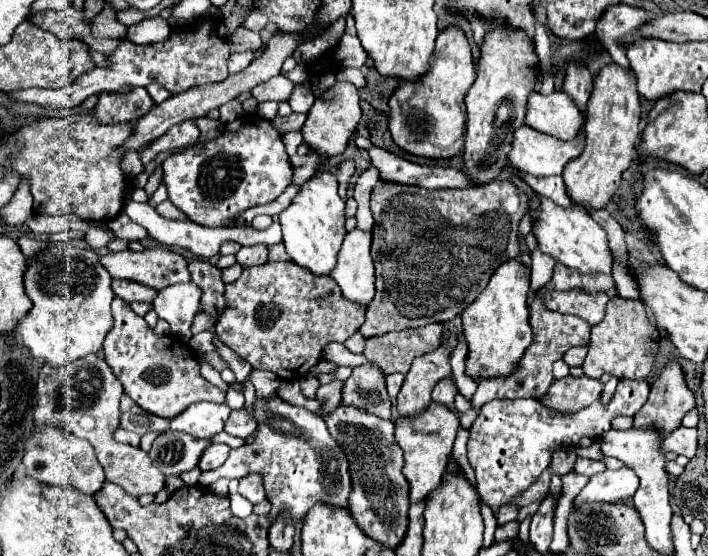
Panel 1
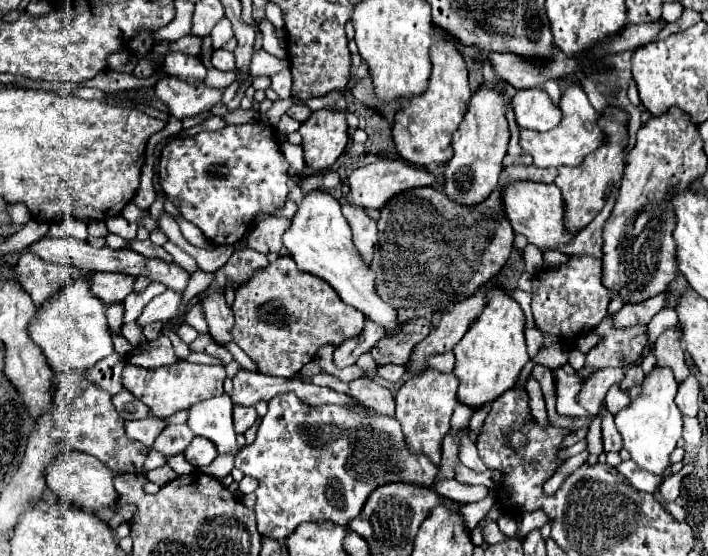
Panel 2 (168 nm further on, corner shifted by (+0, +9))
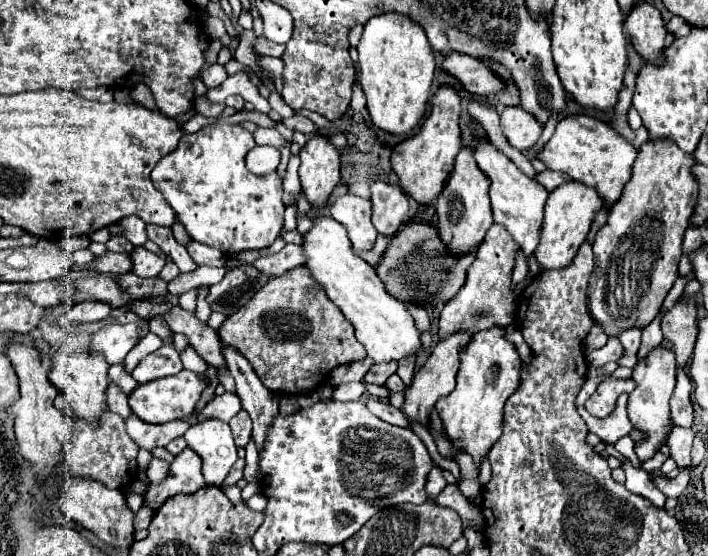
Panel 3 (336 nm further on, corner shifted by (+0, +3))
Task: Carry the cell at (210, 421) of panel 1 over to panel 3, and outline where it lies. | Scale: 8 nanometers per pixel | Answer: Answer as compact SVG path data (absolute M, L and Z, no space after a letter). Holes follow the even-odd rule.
M210 418L192 424L184 434L188 446L202 458L202 474L206 484L220 486L228 470L238 460L236 444L230 426L222 420Z

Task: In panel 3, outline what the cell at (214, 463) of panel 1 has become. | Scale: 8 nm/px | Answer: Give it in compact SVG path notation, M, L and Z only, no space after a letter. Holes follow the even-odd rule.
M186 448L180 452L174 462L170 464L170 474L162 484L150 484L148 492L144 494L144 504L146 500L152 502L152 508L156 510L166 502L166 498L176 496L176 494L192 494L198 488L202 488L204 476L202 476L202 458Z

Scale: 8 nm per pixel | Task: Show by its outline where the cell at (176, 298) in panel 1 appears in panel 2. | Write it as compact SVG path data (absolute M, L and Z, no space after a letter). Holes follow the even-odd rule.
M166 290L164 294L158 294L156 298L152 298L144 306L144 310L138 316L136 324L140 328L144 328L146 324L152 324L152 322L166 322L168 318L172 318L176 314L180 300L182 300L182 294L172 292L172 290Z

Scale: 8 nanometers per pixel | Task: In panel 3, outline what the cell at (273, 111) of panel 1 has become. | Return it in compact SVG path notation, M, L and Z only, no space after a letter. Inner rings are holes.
M238 72L238 74L234 74L234 76L228 76L218 88L210 88L210 90L206 92L206 98L208 98L210 102L224 102L224 100L226 100L228 96L232 96L232 94L240 94L244 100L252 102L258 112L264 112L264 114L270 112L268 100L260 96L258 88L254 88L254 84L250 82L250 78L248 78L246 72Z

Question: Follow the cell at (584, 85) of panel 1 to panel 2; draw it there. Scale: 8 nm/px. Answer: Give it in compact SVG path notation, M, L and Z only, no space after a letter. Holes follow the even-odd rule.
M576 84L568 86L560 99L562 122L552 128L550 132L534 132L534 130L520 130L520 146L524 152L532 154L534 164L540 168L548 166L580 166L580 162L598 150L604 144L604 132L598 126L598 112L590 106L584 90Z

